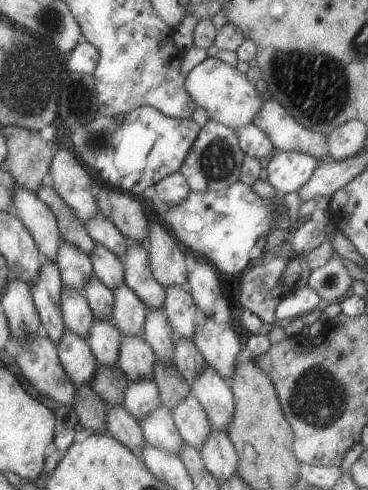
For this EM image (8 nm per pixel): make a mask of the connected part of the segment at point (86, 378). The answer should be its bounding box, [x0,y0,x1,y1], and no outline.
[56,327,98,386]

